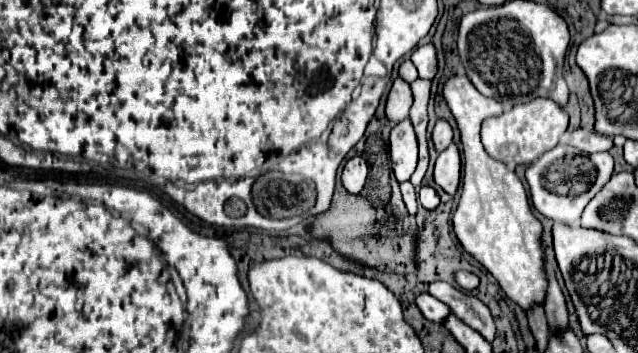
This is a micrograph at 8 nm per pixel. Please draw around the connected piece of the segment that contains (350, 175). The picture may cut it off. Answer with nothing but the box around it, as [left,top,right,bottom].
[341,155,367,193]

